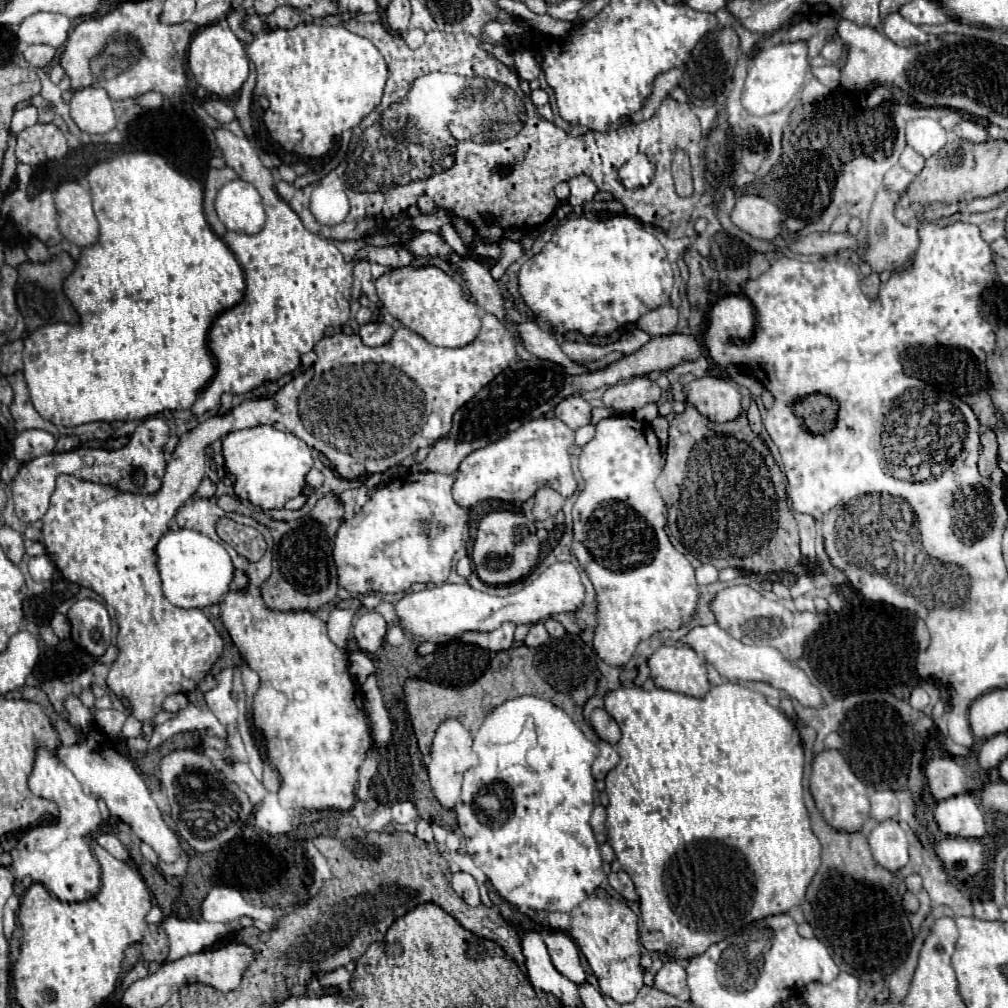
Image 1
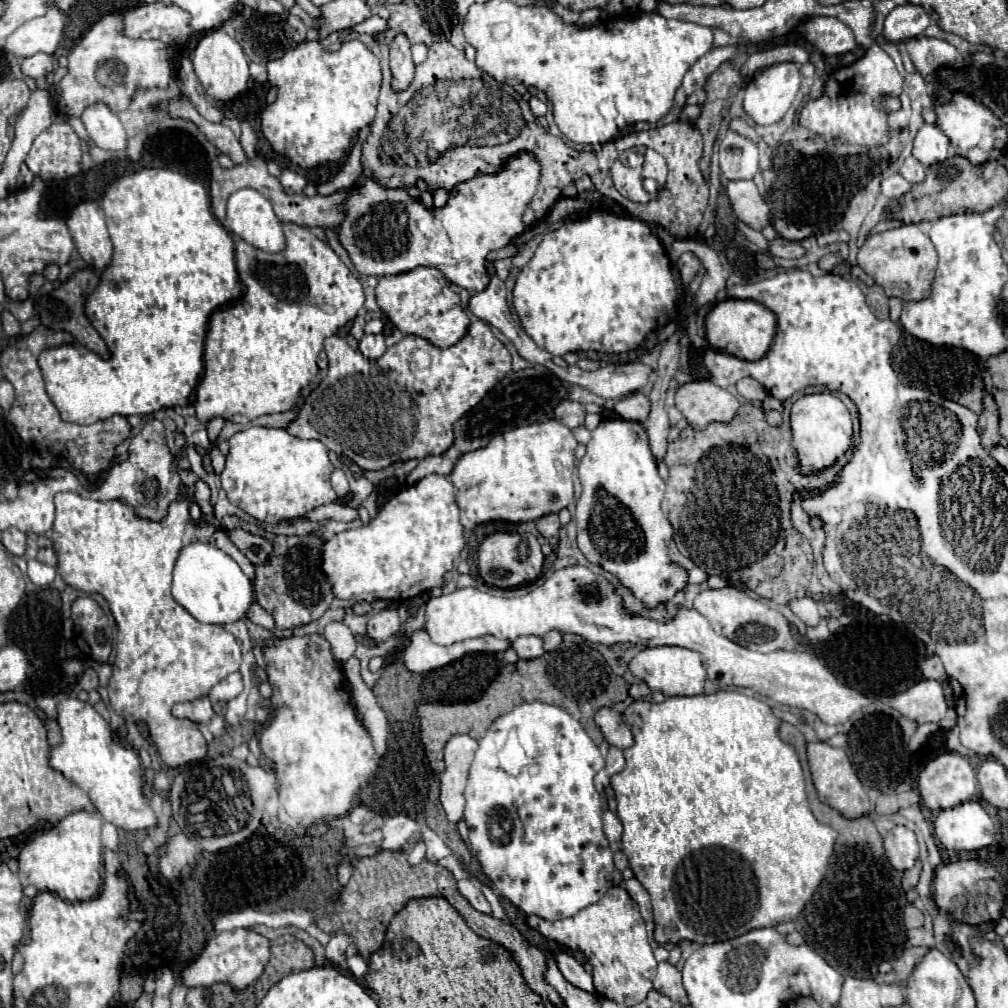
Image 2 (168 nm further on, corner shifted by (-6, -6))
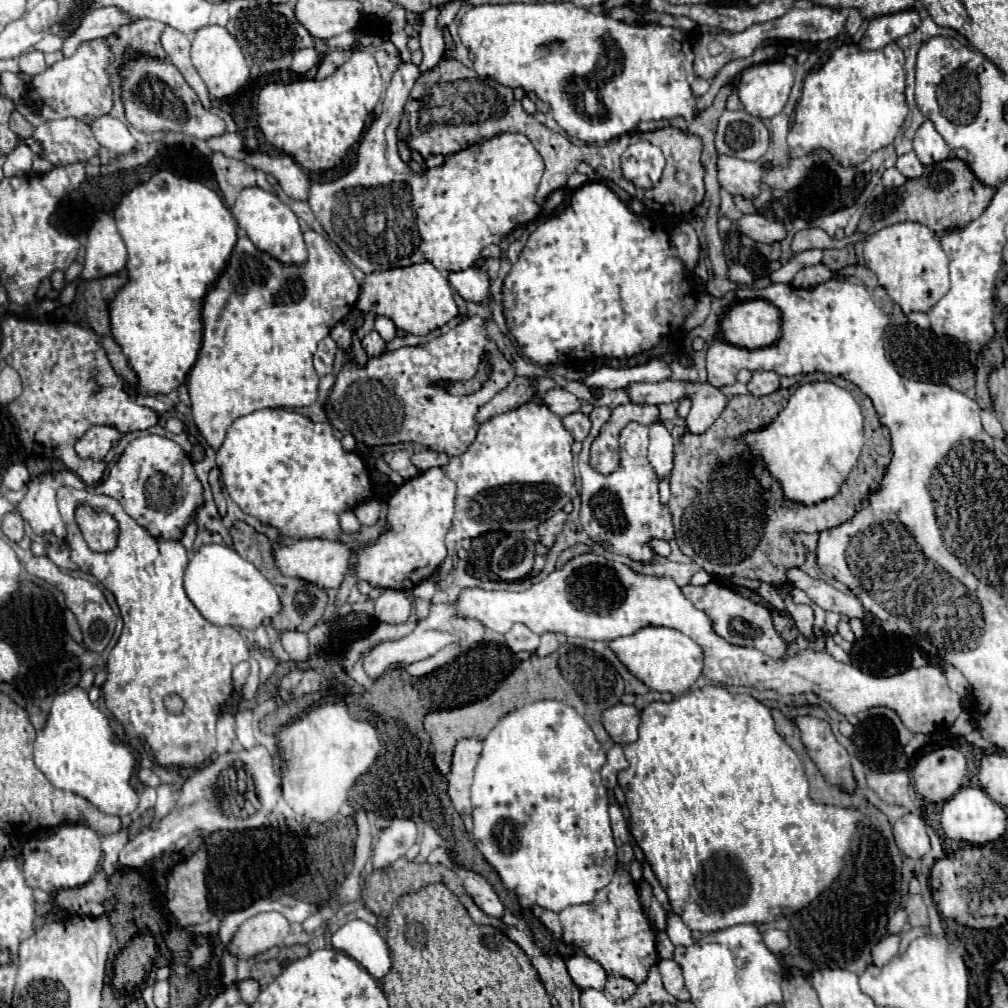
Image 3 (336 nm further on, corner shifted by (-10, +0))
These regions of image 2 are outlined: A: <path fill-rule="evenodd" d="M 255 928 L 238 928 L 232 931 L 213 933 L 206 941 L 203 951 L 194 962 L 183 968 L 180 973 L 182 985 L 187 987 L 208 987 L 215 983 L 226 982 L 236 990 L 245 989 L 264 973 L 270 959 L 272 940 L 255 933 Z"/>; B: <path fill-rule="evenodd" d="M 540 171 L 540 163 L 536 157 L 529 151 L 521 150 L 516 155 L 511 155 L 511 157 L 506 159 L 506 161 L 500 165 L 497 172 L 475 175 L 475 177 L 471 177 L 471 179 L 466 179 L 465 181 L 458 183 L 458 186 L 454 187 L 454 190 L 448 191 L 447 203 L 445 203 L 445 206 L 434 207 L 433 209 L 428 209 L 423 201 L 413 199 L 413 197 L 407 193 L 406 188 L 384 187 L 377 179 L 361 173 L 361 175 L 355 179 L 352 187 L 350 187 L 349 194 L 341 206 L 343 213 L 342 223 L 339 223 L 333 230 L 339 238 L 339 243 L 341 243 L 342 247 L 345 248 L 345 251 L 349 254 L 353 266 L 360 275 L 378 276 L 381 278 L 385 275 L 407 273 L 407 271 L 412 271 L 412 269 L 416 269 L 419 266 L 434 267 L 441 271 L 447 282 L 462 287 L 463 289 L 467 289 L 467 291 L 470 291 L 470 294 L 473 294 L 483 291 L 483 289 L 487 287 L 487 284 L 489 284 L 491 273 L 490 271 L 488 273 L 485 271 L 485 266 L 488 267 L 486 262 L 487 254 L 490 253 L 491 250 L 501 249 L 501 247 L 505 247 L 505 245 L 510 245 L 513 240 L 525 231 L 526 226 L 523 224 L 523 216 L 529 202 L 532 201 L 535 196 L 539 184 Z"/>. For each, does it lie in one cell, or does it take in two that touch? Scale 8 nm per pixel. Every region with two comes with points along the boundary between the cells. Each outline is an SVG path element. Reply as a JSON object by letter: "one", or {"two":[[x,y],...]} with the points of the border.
{"A":"one","B":"one"}

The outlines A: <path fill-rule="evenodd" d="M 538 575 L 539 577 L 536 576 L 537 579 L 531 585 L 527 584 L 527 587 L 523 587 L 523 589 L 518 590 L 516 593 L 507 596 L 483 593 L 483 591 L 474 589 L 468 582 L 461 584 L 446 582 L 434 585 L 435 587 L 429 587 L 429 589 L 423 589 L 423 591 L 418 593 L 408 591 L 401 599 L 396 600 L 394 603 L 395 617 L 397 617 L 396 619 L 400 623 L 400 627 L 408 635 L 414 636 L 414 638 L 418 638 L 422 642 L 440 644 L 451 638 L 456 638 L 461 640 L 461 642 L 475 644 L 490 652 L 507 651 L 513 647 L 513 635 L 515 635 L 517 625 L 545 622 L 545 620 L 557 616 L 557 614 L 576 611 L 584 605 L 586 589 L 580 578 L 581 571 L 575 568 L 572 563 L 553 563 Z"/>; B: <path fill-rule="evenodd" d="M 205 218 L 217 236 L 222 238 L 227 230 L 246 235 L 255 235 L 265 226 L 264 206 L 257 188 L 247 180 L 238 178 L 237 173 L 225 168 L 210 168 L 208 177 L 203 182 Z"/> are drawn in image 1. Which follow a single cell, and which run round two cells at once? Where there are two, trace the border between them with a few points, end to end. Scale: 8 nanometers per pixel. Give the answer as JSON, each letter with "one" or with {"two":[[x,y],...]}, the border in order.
{"A":{"two":[[516,625],[506,620],[492,630],[468,630],[459,638]]},"B":{"two":[[237,178],[228,180],[216,192],[213,201],[213,209],[218,219],[227,229]]}}

